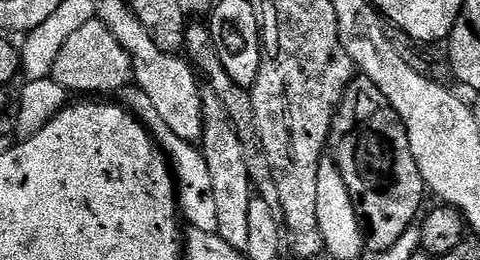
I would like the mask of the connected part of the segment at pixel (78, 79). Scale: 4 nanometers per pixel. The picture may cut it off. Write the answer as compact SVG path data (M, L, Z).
M98 18L85 21L79 30L70 35L61 47L61 52L52 66L51 76L67 89L75 92L115 92L122 93L133 80L133 61L131 55L109 34L109 30Z

